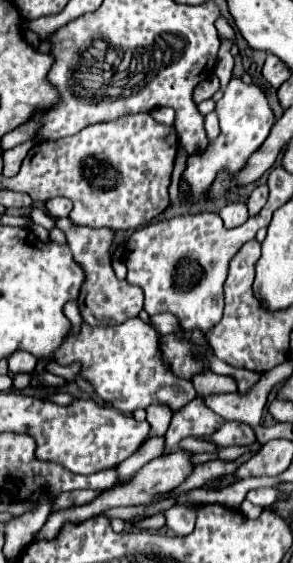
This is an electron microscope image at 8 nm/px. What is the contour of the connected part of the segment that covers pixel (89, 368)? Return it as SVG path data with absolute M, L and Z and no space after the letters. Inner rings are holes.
M134 317L122 325L92 327L82 323L80 333L68 333L66 341L60 345L58 353L54 353L52 359L60 365L78 361L82 365L80 375L94 385L98 397L122 413L134 413L136 409L146 409L154 403L166 405L172 413L176 413L194 397L202 395L196 393L192 381L180 379L172 373L168 363L162 361L158 347L158 333L140 317Z

